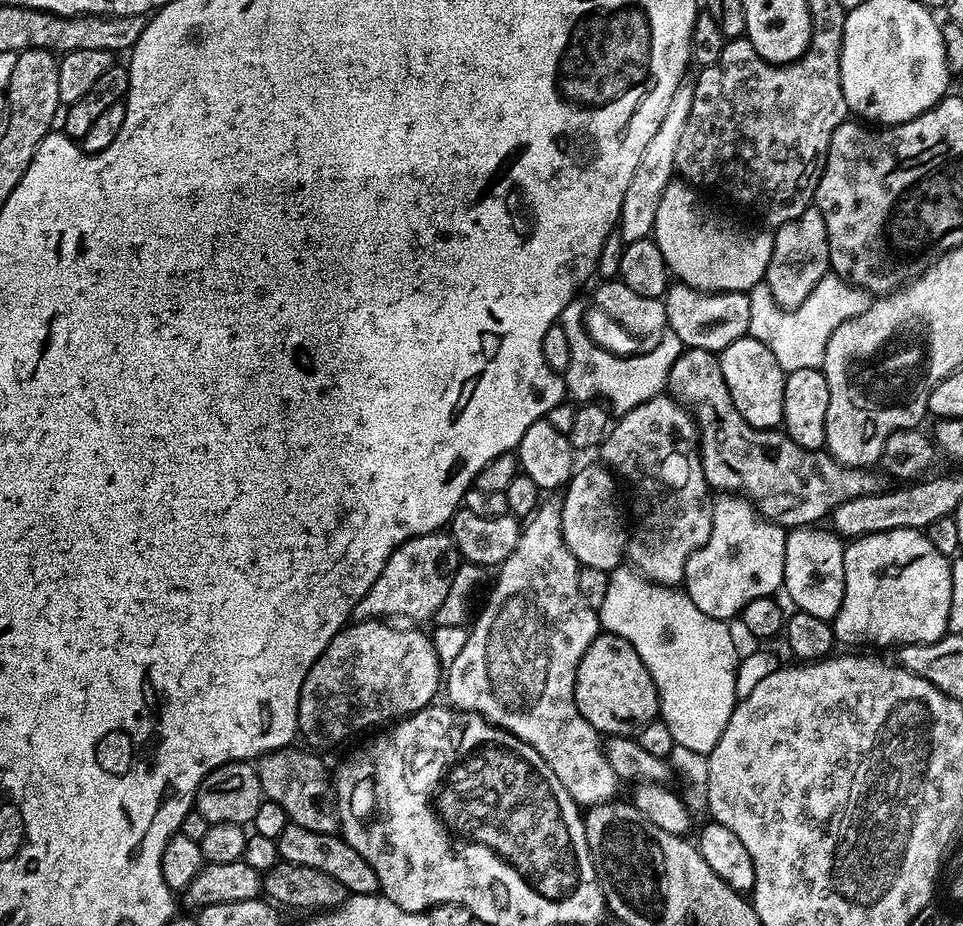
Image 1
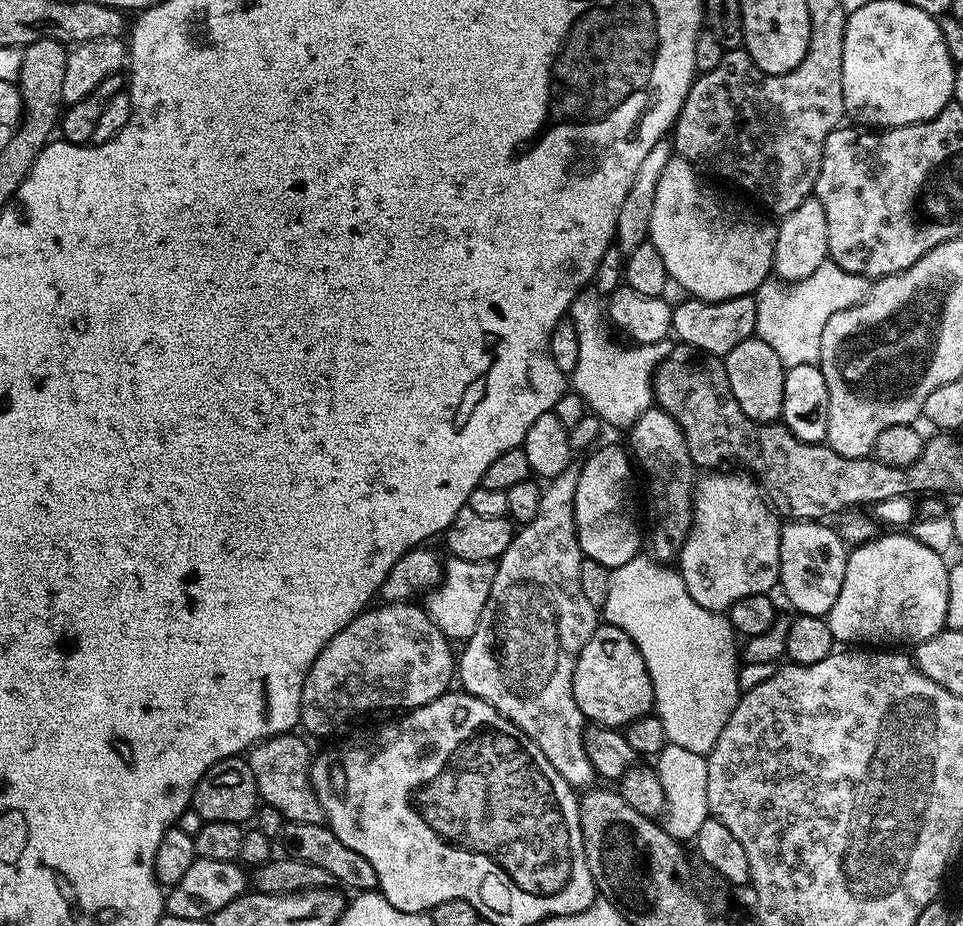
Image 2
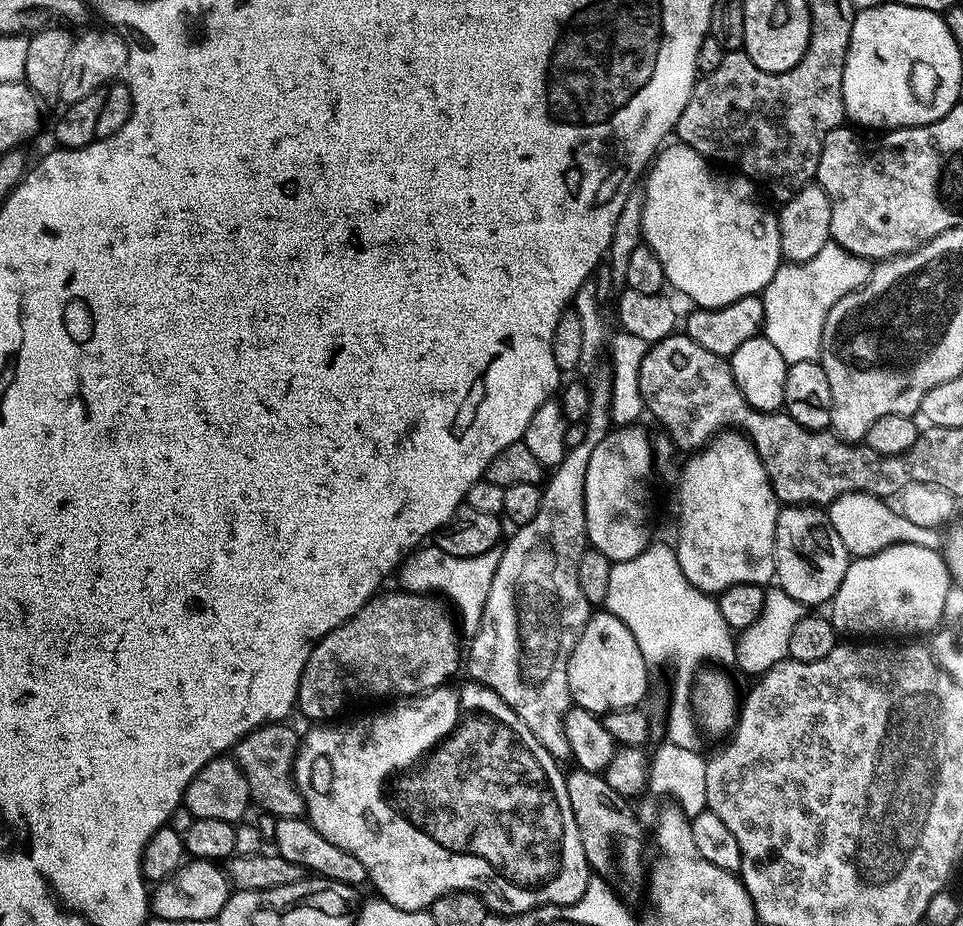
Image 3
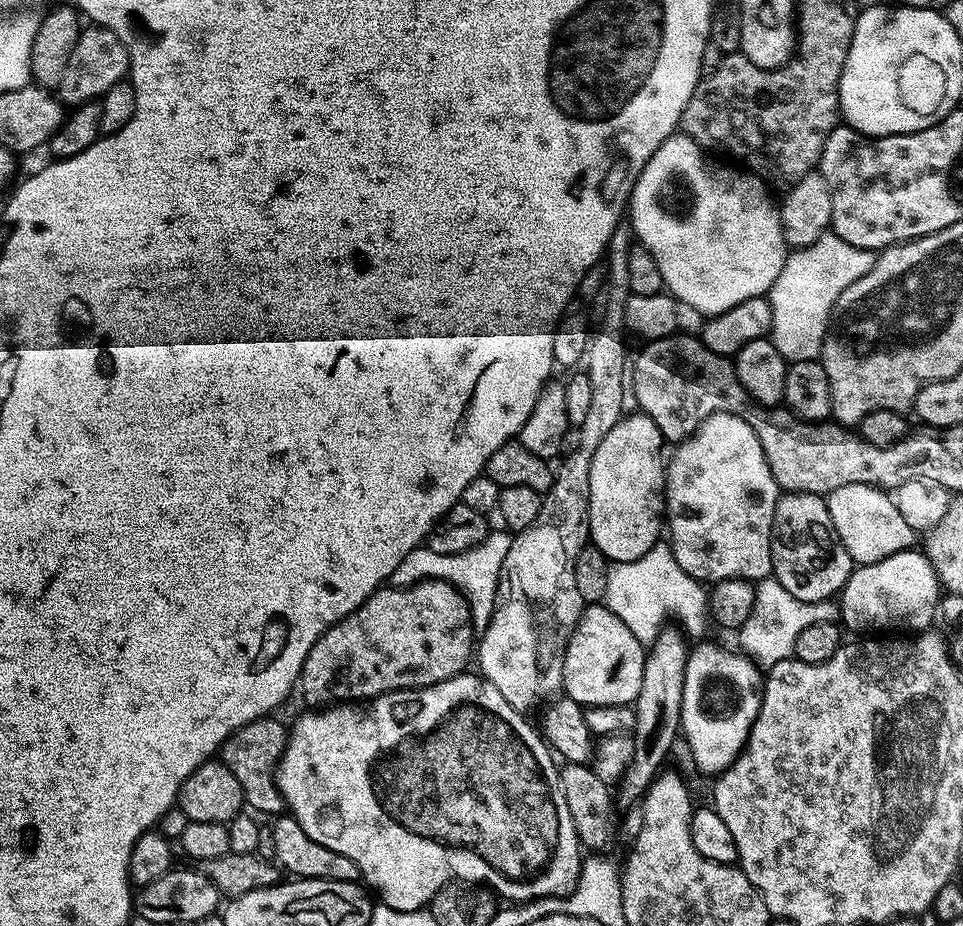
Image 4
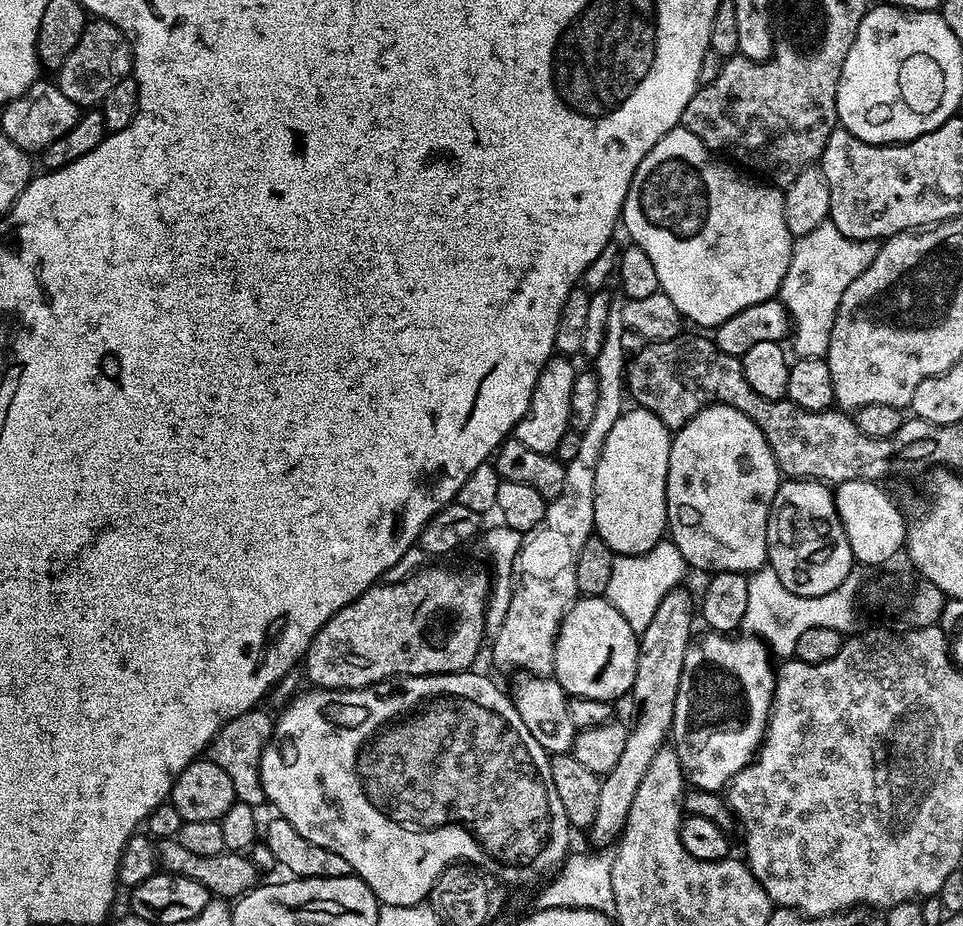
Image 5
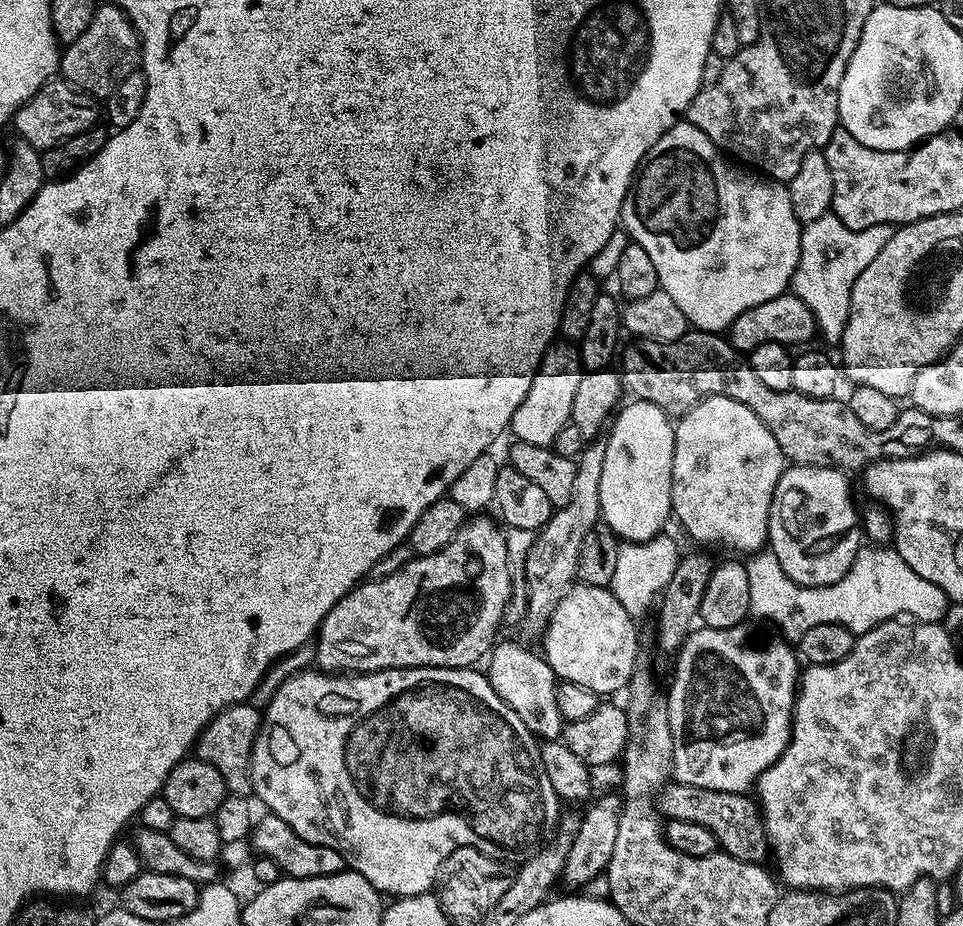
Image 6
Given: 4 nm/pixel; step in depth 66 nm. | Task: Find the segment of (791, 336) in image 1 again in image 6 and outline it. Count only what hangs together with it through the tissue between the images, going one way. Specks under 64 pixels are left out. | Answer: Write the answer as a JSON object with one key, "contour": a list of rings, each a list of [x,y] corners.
{"contour":[[[834,215],[814,218],[814,222],[803,225],[800,234],[800,257],[792,275],[790,291],[802,298],[814,314],[819,335],[832,346],[839,345],[840,336],[848,321],[850,294],[858,274],[878,258],[882,246],[890,242],[894,228],[891,224],[870,226],[866,230],[850,230]]]}

